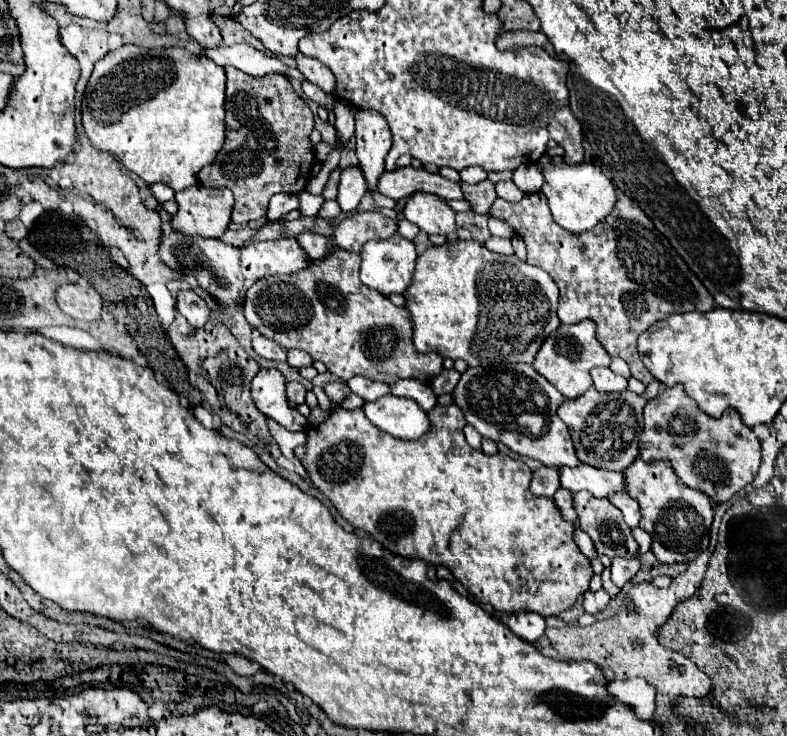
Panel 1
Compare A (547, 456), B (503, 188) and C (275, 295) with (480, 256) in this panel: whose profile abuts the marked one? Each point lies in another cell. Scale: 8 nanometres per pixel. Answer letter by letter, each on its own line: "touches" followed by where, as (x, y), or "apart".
A: touches (501, 364)
B: apart
C: touches (412, 337)

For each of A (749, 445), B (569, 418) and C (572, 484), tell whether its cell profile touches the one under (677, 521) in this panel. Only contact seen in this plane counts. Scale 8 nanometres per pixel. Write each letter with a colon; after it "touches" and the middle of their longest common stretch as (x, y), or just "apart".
A: touches (677, 475)
B: touches (630, 463)
C: touches (623, 481)

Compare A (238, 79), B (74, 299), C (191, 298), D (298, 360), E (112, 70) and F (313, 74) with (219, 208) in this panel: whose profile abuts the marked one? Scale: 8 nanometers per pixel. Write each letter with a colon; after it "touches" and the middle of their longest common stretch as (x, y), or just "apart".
A: touches (225, 187)
B: apart
C: apart
D: apart
E: touches (186, 187)
F: apart

